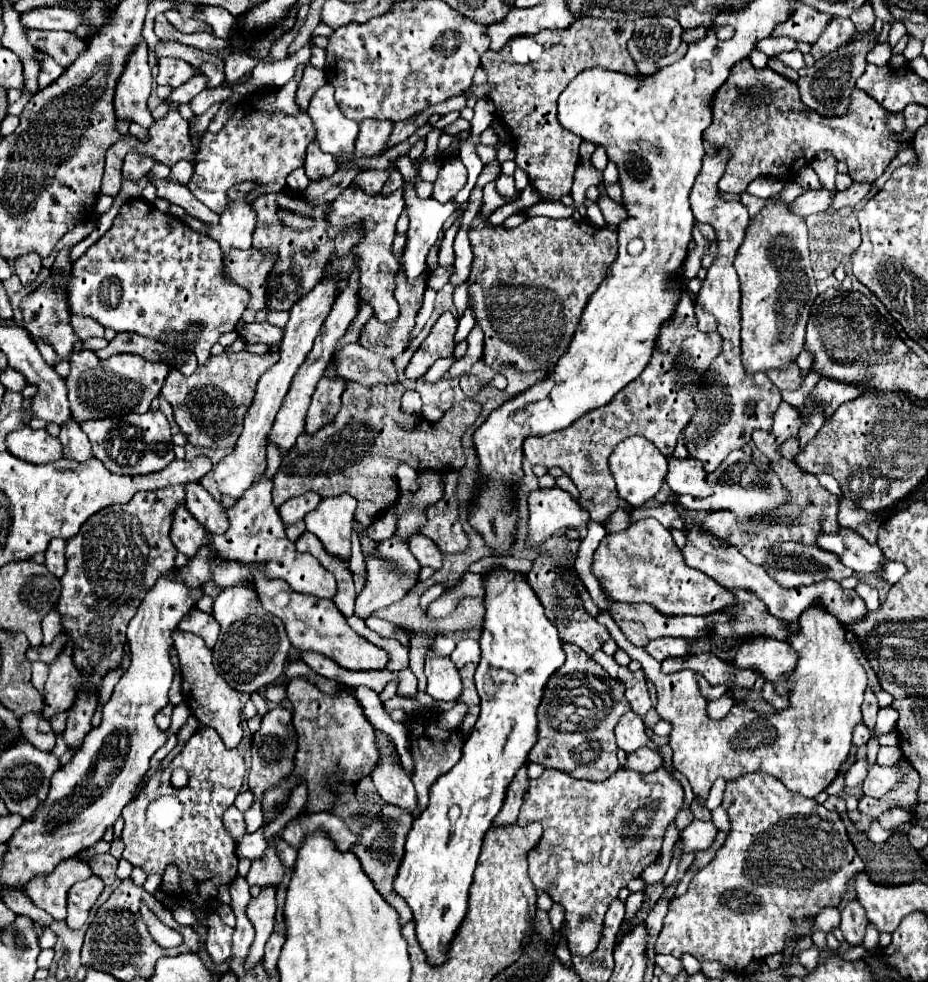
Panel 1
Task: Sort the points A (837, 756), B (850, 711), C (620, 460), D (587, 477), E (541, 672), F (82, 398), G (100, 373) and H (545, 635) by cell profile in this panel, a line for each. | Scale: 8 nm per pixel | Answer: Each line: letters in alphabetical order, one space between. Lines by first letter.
A B
C
D
E H
F G

